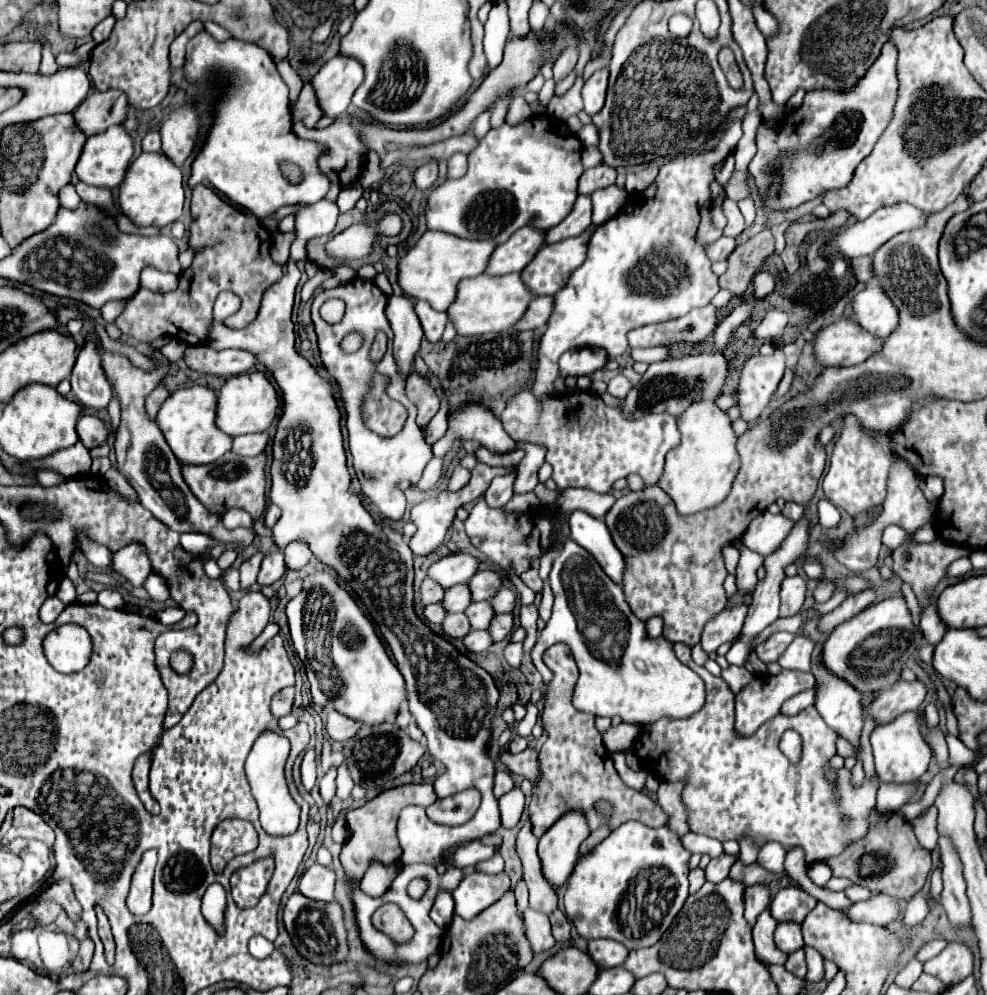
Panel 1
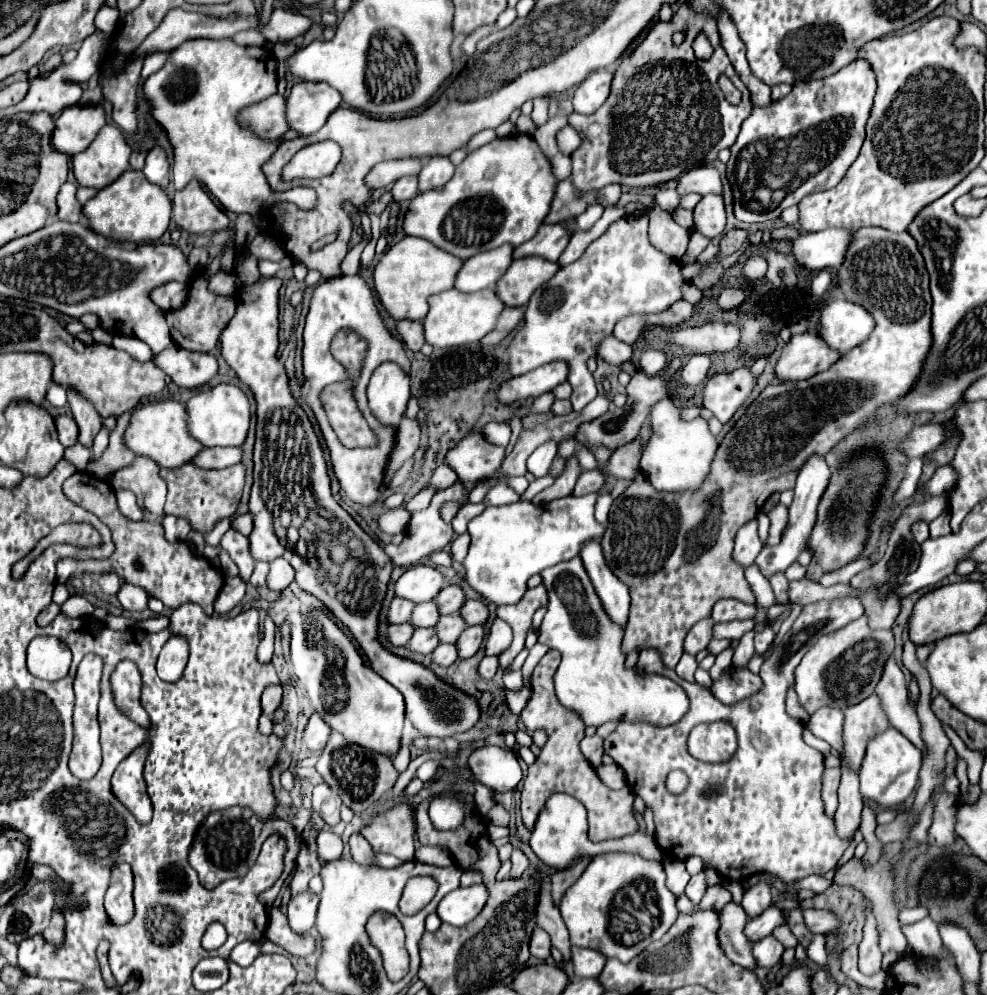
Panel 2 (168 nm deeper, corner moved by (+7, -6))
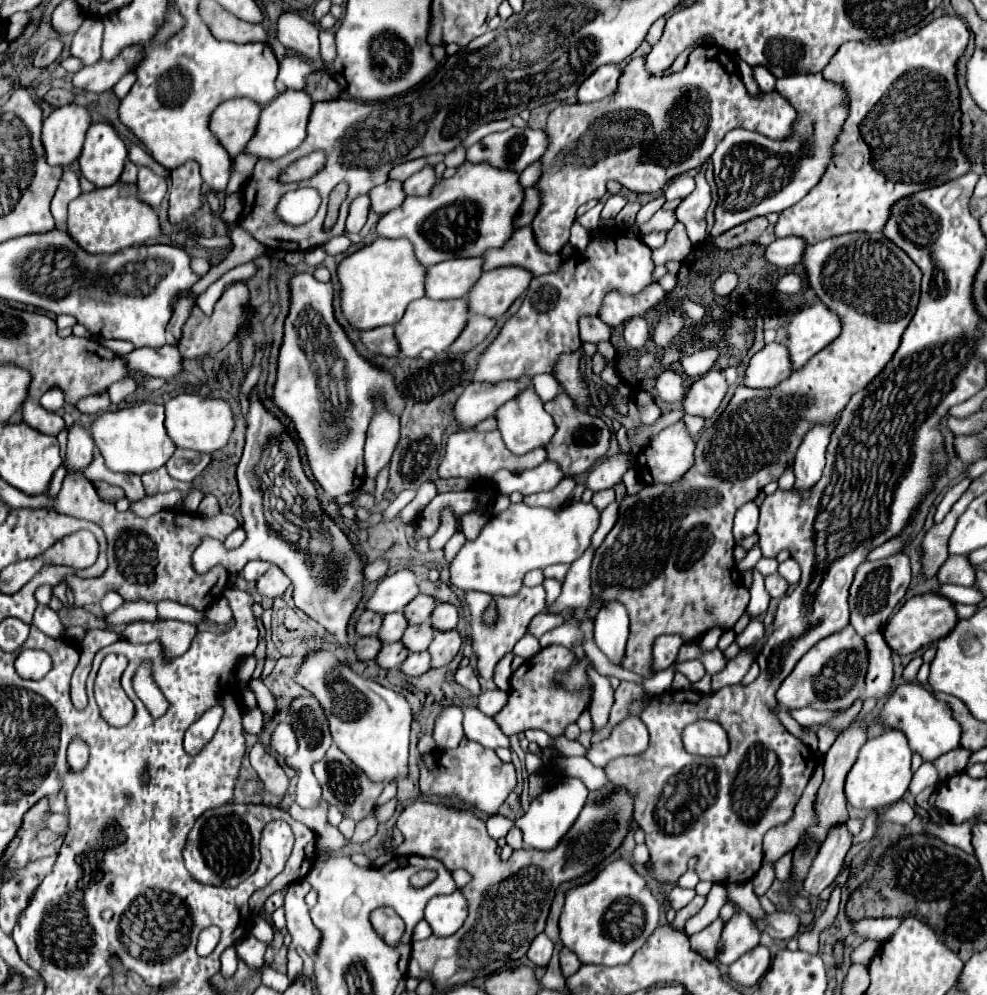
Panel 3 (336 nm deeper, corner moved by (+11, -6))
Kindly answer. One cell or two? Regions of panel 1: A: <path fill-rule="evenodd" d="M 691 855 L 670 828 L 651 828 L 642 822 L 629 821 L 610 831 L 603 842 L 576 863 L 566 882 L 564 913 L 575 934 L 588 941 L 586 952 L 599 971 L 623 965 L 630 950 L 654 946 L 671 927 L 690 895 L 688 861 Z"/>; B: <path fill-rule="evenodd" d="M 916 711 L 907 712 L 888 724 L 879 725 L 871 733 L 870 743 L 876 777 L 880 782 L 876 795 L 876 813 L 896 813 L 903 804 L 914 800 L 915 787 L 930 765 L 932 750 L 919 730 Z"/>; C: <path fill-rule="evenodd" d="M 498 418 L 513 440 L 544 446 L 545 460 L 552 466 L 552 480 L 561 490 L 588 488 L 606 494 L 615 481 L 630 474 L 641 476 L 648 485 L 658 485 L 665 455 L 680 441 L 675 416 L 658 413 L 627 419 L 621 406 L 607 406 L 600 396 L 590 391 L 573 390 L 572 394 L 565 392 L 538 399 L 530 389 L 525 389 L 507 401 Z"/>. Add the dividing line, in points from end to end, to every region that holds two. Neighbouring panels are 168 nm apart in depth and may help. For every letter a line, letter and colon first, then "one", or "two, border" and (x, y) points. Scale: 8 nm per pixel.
A: two, border (588, 941), (593, 938), (615, 939), (629, 951)
B: two, border (880, 783), (898, 783), (916, 783)
C: one

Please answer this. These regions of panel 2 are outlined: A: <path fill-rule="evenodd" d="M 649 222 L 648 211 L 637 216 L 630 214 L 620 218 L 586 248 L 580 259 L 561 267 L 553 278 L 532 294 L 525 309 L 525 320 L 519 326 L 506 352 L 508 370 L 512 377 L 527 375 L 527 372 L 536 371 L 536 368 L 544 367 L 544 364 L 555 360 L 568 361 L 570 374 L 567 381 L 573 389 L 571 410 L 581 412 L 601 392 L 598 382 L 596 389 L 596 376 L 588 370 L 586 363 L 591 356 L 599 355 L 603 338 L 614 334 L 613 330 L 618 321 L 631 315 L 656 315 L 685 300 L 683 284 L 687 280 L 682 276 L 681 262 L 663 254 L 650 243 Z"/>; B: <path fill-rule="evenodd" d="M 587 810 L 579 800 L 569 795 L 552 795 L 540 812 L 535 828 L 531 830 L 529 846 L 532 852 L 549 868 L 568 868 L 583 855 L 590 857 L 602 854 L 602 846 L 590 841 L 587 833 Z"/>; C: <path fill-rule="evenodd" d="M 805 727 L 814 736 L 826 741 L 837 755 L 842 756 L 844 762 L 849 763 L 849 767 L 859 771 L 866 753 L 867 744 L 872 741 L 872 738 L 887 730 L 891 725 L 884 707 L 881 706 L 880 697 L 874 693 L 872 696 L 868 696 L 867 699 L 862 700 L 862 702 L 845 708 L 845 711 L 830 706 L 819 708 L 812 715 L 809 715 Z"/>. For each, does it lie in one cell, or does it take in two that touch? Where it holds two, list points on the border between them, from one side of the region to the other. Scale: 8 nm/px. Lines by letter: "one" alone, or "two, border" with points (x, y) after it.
A: one
B: one
C: two, border (845, 711), (842, 733), (844, 742), (842, 756)

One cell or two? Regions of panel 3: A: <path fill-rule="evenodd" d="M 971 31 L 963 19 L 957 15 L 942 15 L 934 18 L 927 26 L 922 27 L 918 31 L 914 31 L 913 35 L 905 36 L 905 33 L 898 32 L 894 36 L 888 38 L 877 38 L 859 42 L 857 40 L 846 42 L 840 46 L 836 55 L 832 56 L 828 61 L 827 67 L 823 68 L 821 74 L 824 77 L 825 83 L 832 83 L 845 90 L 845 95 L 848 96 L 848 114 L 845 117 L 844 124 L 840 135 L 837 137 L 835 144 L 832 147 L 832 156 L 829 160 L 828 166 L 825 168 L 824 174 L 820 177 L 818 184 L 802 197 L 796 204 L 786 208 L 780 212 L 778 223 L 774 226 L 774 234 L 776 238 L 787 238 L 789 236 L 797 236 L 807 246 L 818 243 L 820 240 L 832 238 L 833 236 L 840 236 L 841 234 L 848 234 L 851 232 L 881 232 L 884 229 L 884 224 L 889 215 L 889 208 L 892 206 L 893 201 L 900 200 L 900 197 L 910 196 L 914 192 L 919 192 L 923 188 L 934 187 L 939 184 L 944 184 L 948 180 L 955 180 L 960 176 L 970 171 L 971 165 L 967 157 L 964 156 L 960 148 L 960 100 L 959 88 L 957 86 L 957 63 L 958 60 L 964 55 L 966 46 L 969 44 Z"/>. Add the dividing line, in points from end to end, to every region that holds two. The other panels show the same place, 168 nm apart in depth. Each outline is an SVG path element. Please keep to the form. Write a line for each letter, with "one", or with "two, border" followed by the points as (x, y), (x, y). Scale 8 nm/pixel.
A: one

